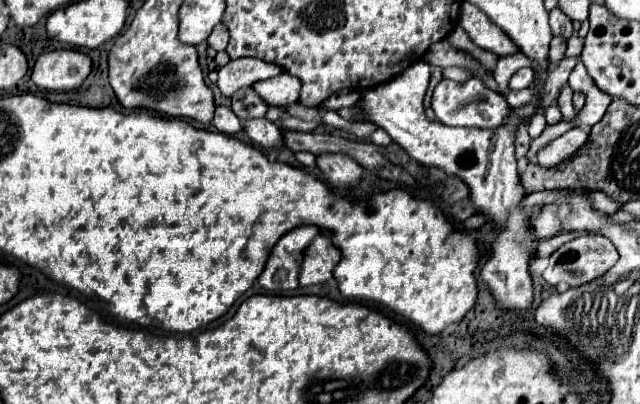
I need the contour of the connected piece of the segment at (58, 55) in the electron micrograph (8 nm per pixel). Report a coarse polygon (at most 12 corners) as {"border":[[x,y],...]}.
{"border":[[73,49],[41,53],[33,83],[69,91],[93,71],[89,55]]}

